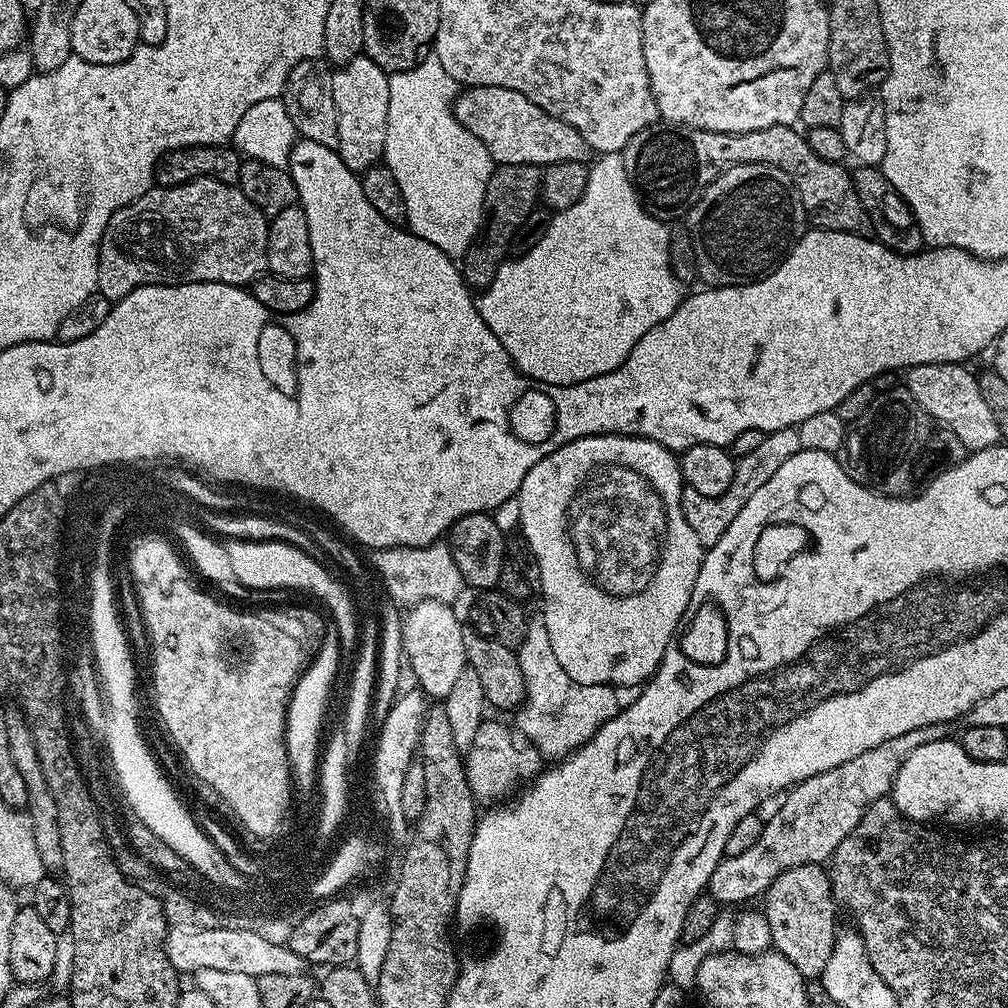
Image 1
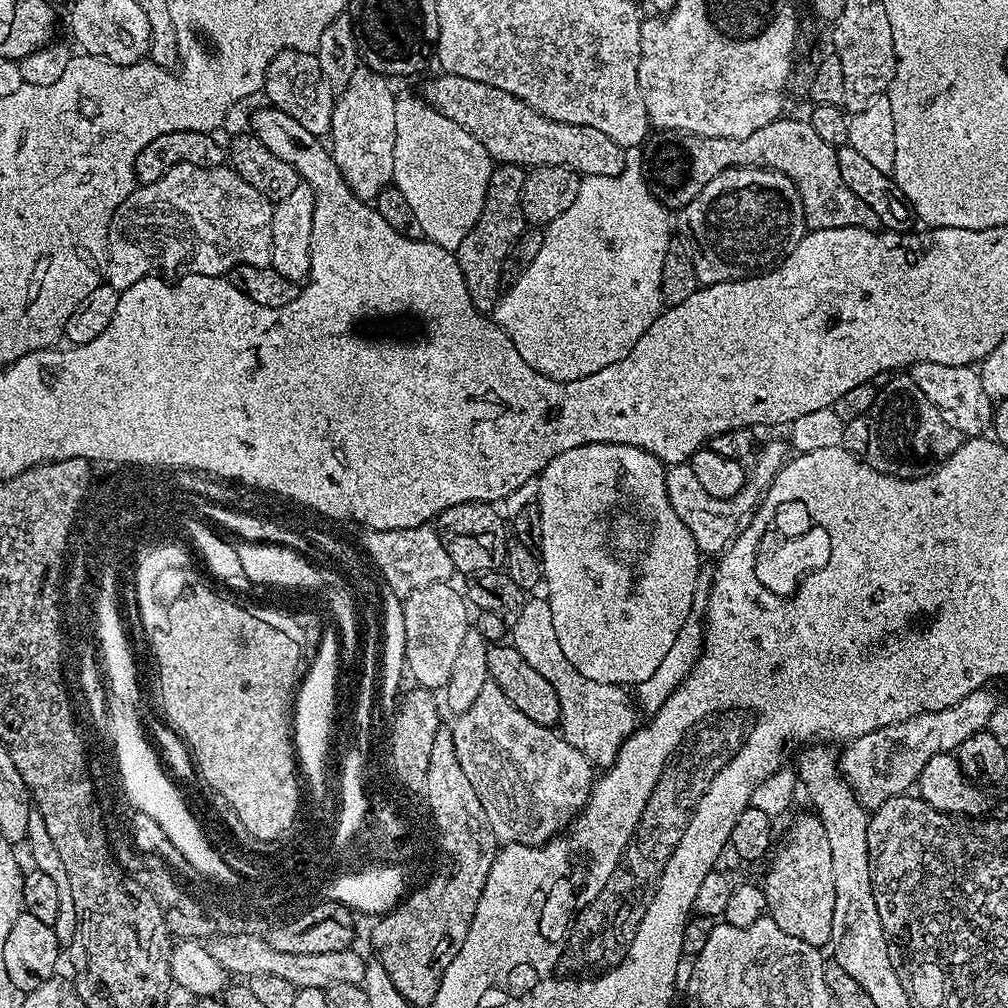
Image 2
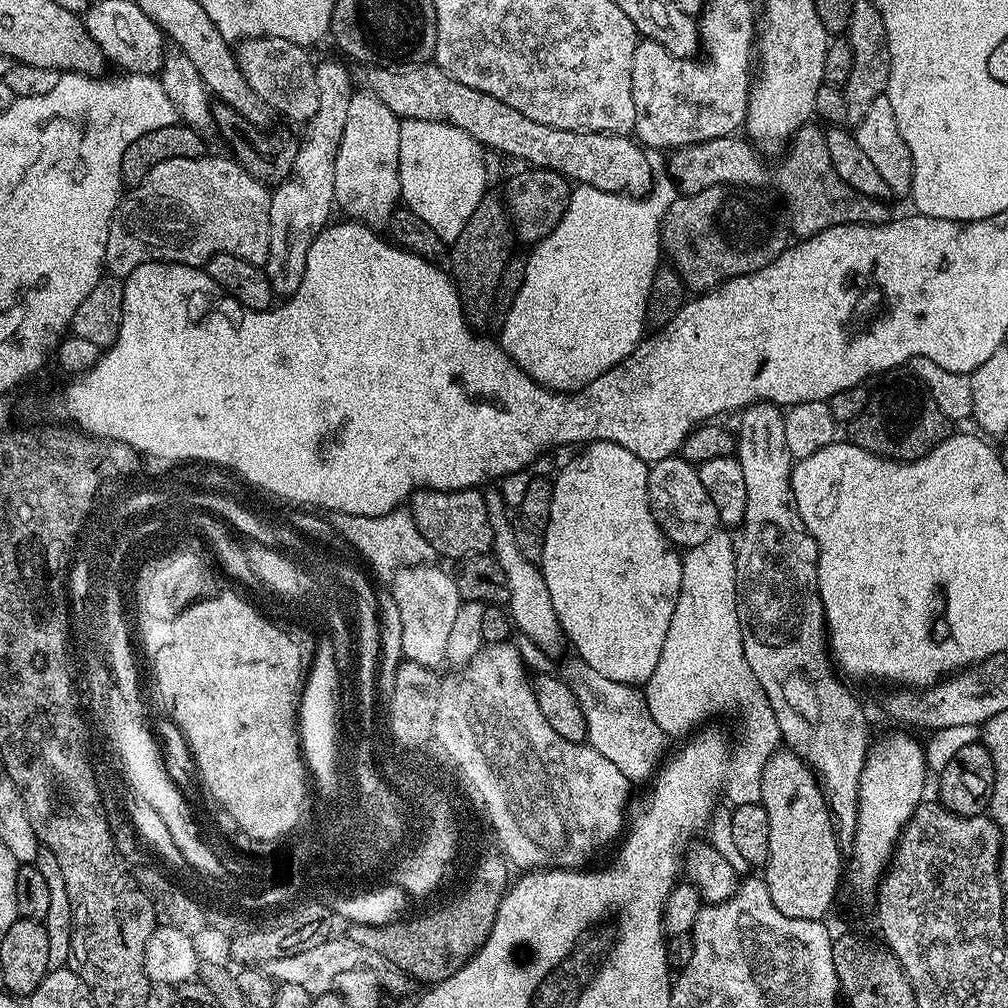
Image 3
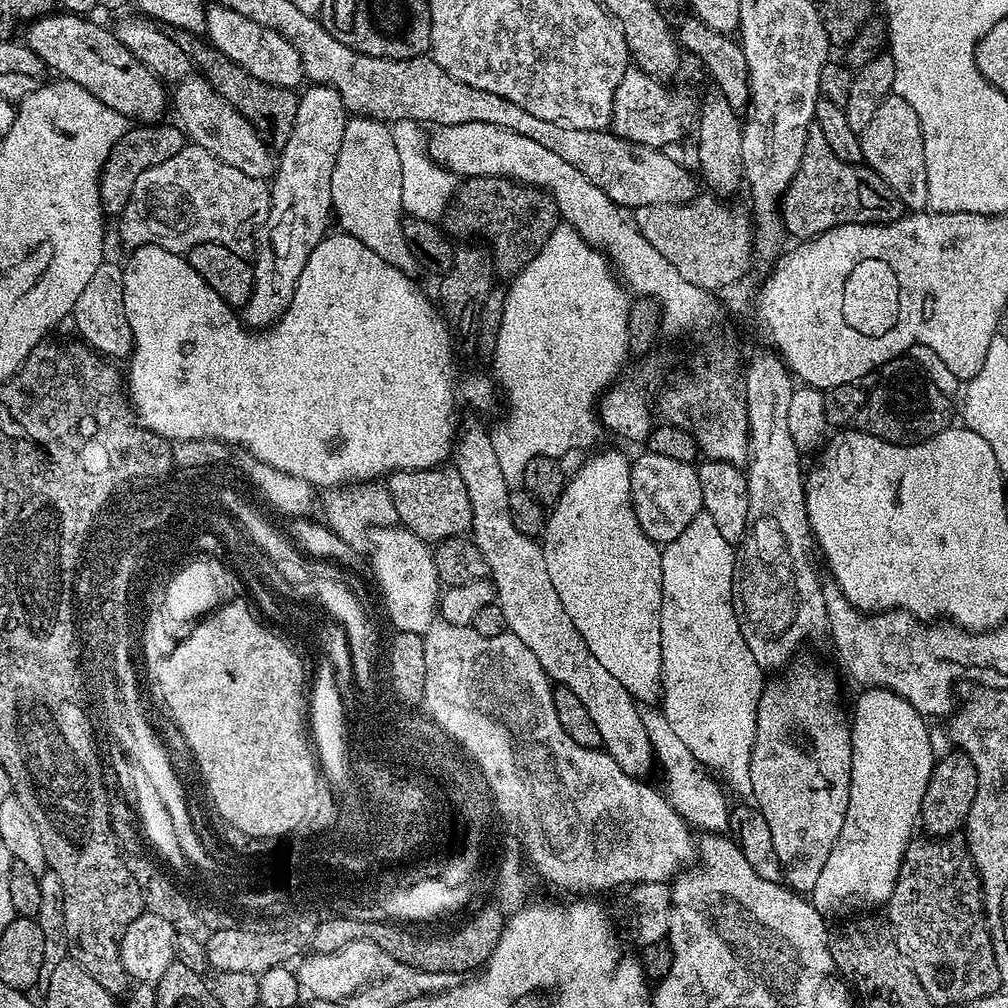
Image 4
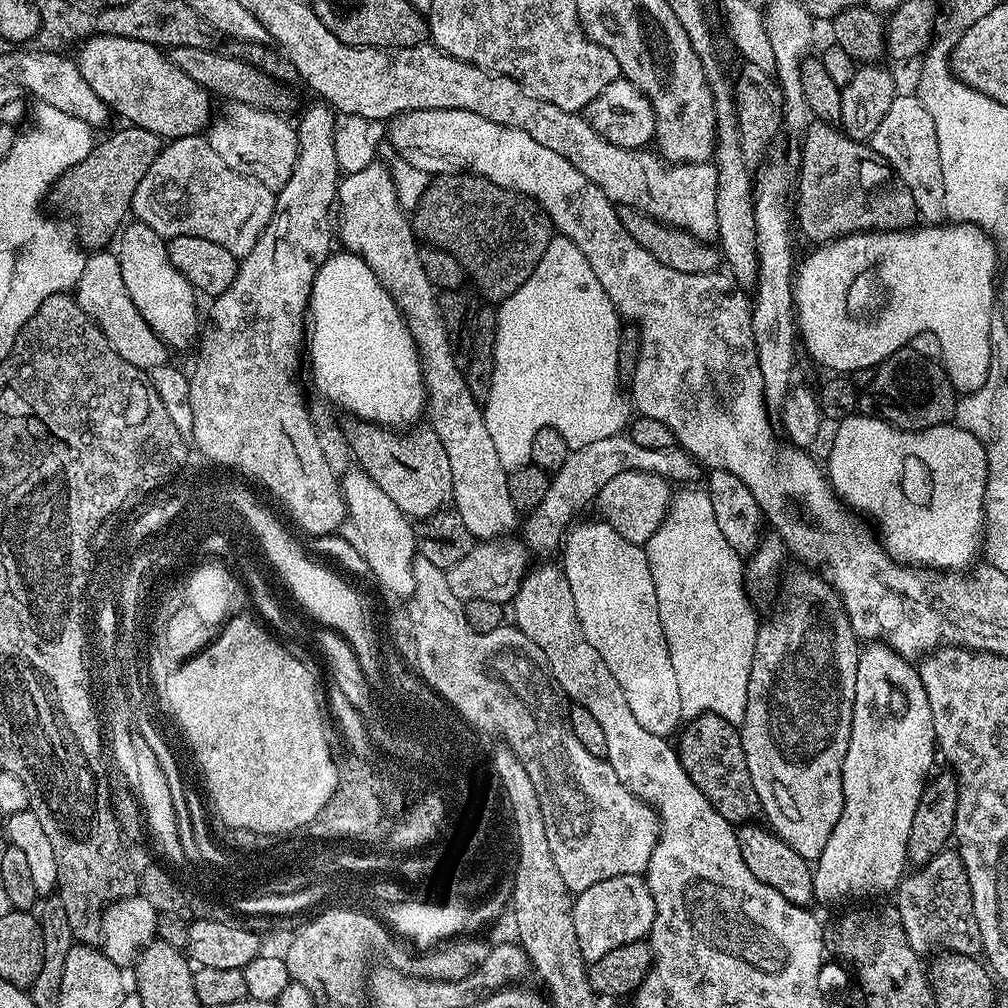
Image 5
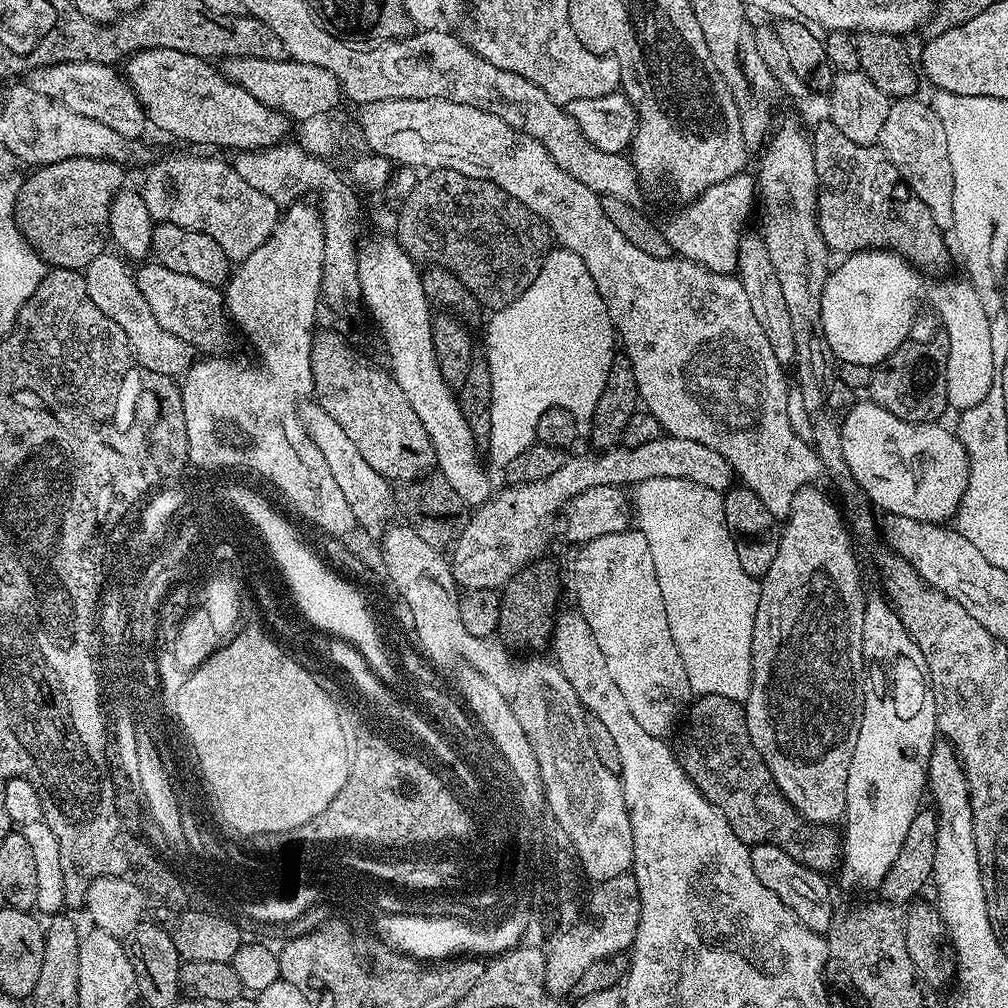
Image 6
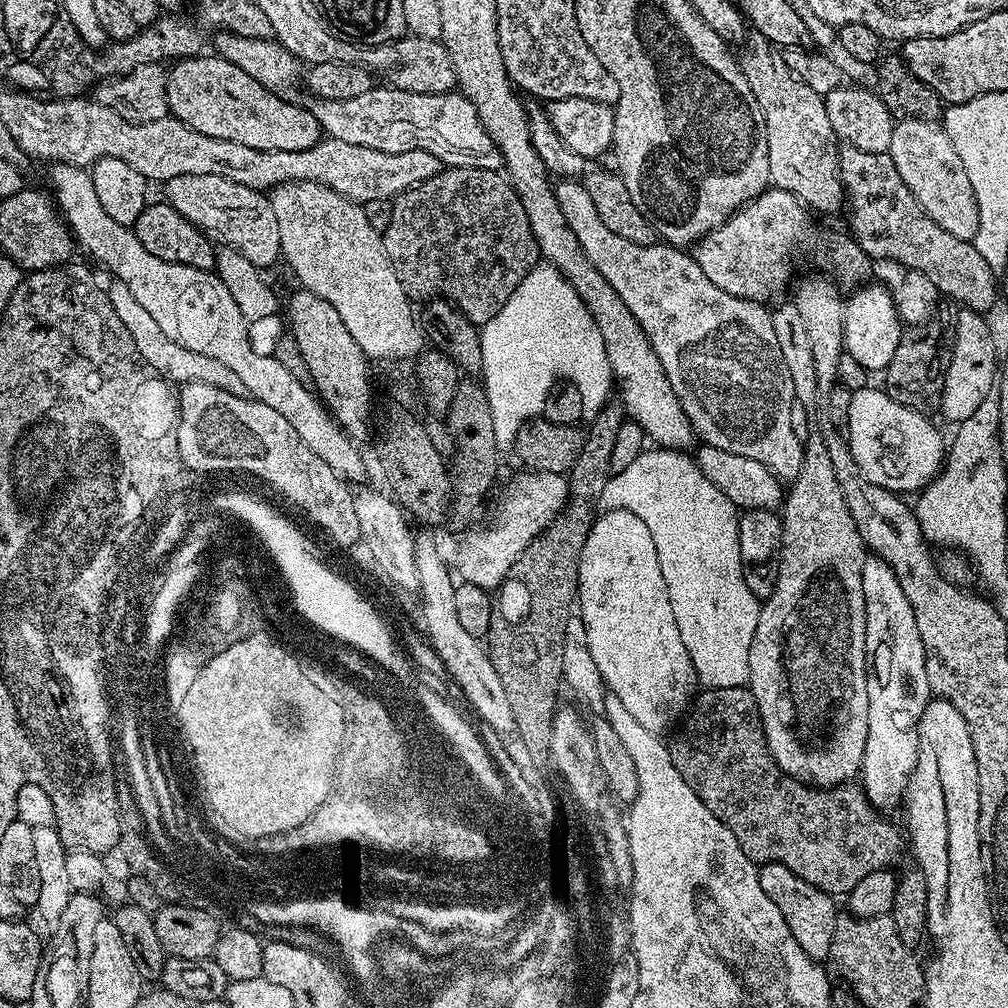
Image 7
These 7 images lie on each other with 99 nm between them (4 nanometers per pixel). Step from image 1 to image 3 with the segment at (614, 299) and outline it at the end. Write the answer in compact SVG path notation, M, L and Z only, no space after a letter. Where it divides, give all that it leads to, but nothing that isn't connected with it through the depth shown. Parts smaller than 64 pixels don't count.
M581 184L573 187L572 196L568 199L566 214L562 214L562 222L546 234L531 249L528 256L528 265L524 268L524 277L520 280L520 289L504 316L504 329L498 335L498 343L504 349L504 353L516 363L531 380L535 380L541 387L554 392L575 392L577 388L584 388L590 382L594 382L606 370L618 366L637 348L646 335L647 298L650 297L651 282L654 281L656 269L662 264L662 245L660 242L660 224L664 220L666 210L671 206L674 199L674 192L671 187L653 187L650 194L641 197L629 196L623 192L607 192L598 190L589 184Z

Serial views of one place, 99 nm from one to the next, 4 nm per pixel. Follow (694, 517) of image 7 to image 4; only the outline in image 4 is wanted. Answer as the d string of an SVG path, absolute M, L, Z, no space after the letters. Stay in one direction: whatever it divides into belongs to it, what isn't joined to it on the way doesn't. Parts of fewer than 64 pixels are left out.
M705 511L698 513L694 518L694 522L690 522L690 526L686 526L686 530L682 530L682 534L678 534L678 538L674 538L674 542L663 545L662 610L660 611L662 711L671 729L678 734L679 738L682 738L684 745L694 754L698 762L719 777L724 776L722 780L729 793L737 792L740 798L748 798L752 794L752 787L750 786L750 758L752 757L754 734L756 733L756 715L758 714L760 695L766 683L766 672L765 669L758 666L758 662L754 662L754 654L750 654L750 646L746 646L746 642L742 638L742 630L738 626L738 618L732 605L732 579L736 569L736 554L737 549L730 542L726 542L726 538L722 538L718 526L714 526L714 518L710 518L710 514Z

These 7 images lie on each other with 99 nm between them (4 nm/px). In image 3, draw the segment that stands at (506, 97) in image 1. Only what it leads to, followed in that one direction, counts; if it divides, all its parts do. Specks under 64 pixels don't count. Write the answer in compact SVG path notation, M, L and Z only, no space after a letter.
M435 63L377 64L363 69L364 84L369 93L377 96L401 120L442 122L470 134L485 149L505 152L516 160L525 160L533 168L548 168L568 177L577 185L589 184L598 190L623 192L641 197L653 187L652 168L644 157L645 149L628 136L611 136L605 132L575 132L542 126L526 114L518 114L514 106L482 94L470 86L462 86Z

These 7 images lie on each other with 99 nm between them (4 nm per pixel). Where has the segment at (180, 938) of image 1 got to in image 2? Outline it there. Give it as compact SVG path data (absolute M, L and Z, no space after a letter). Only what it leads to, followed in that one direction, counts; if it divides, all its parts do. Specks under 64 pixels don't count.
M235 933L233 936L213 939L210 951L233 977L251 978L258 974L274 974L274 978L286 978L286 982L290 982L295 988L327 990L338 982L360 984L366 963L365 957L360 957L352 948L334 950L331 954L286 954L282 950L274 950L263 935L253 933Z

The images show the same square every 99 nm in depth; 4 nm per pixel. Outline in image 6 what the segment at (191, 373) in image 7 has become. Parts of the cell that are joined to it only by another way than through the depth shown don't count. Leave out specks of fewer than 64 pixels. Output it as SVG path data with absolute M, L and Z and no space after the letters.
M111 251L100 252L98 258L94 258L94 262L83 269L86 294L90 294L90 302L94 302L94 306L98 306L98 310L102 310L102 314L106 314L110 322L122 328L130 350L142 367L154 370L154 374L183 377L194 363L194 350L186 342L182 342L182 338L174 338L170 330L162 330L162 326L158 326L150 306L146 306L146 298L142 298L142 292L138 290L133 269L128 269L123 255Z

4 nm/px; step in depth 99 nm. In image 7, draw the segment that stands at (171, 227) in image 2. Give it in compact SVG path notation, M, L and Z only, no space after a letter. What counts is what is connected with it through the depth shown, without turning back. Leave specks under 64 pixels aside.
M186 174L170 178L163 188L163 199L174 210L178 210L178 214L182 214L191 224L199 226L205 233L211 234L217 241L224 240L220 242L250 258L250 262L254 262L256 268L268 270L275 260L281 259L278 218L274 218L274 206L265 193L256 192L250 186L242 186L238 182L230 182L230 178L218 178L218 174Z

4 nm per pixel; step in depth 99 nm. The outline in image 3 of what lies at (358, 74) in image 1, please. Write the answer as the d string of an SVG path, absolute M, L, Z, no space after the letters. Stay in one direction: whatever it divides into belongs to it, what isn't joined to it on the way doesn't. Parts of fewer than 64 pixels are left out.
M354 94L350 98L350 111L346 114L346 130L338 146L338 158L334 162L334 204L345 212L345 217L369 226L387 225L390 214L401 203L400 167L398 166L398 134L400 117L394 115L377 96Z

